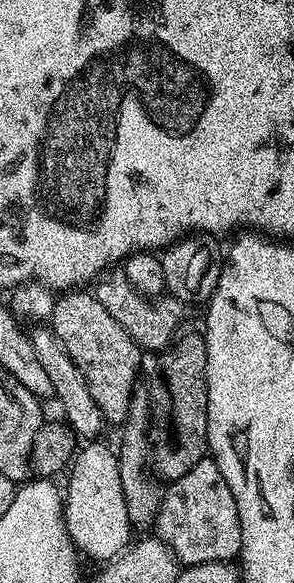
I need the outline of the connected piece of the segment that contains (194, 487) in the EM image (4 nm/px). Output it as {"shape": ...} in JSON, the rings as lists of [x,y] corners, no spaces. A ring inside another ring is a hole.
{"shape":[[[213,460],[197,462],[180,480],[169,483],[158,510],[157,537],[177,556],[183,567],[205,562],[230,562],[242,549],[242,529],[236,500],[228,480]]]}

